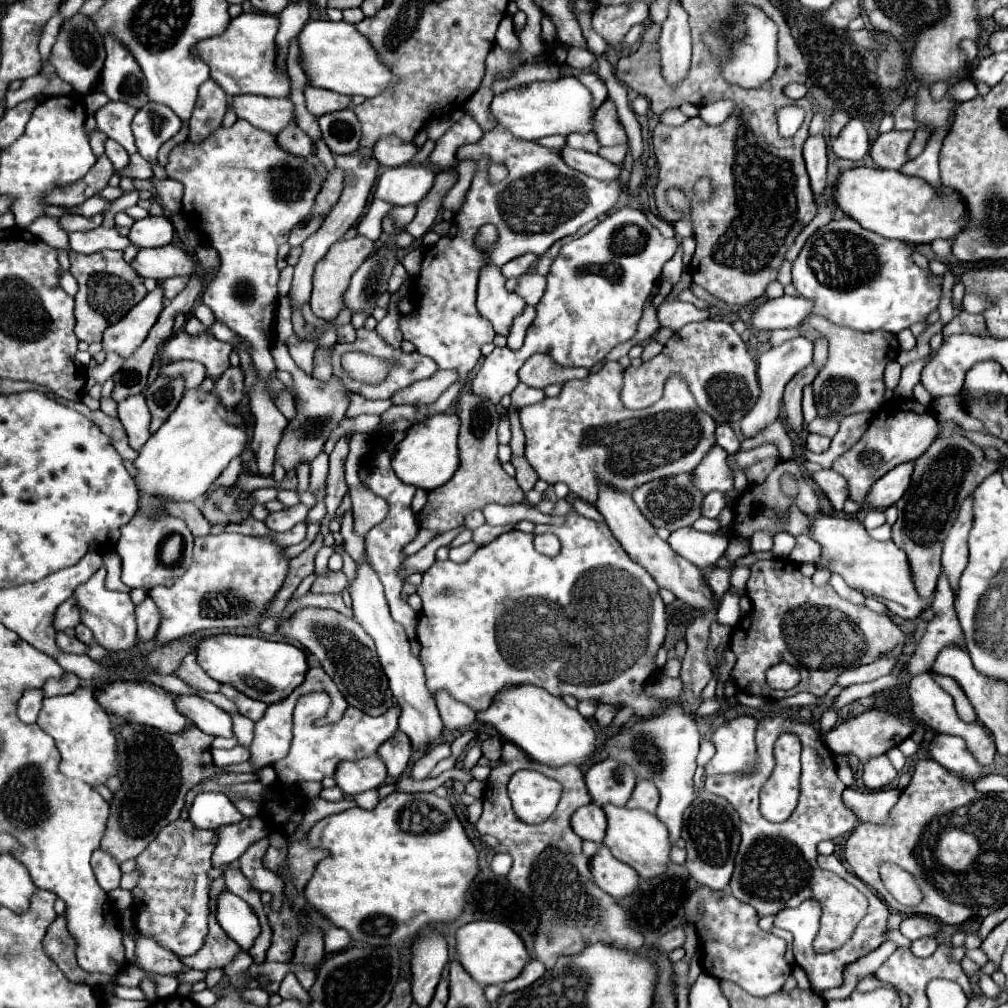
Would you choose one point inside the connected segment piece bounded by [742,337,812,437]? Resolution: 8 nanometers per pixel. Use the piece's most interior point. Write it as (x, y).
(775, 367)

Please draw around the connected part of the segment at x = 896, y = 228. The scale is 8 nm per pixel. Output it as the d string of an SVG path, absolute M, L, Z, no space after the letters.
M854 167L840 173L832 193L832 203L868 231L910 245L932 243L938 237L952 239L968 221L966 205L956 191L944 187L938 195L924 179L884 169Z

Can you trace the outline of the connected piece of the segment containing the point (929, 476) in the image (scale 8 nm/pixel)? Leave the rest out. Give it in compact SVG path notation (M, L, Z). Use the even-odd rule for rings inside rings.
M946 423L944 435L936 439L930 449L918 457L912 483L908 493L896 503L898 507L898 521L892 525L892 541L906 551L910 561L912 579L916 585L918 595L922 599L932 597L936 589L936 579L940 575L940 555L944 539L956 521L958 507L966 499L968 493L972 493L990 473L1000 469L1000 463L990 463L982 449L972 445L962 435L948 435L952 427L958 427L956 423Z

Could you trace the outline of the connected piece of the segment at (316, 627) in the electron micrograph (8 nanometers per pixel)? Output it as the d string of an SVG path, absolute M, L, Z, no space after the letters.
M300 609L284 623L284 633L300 641L316 659L322 663L324 671L334 679L336 687L342 691L350 707L356 707L368 715L382 715L392 707L392 691L388 679L378 661L374 641L356 619L344 617L332 609Z

